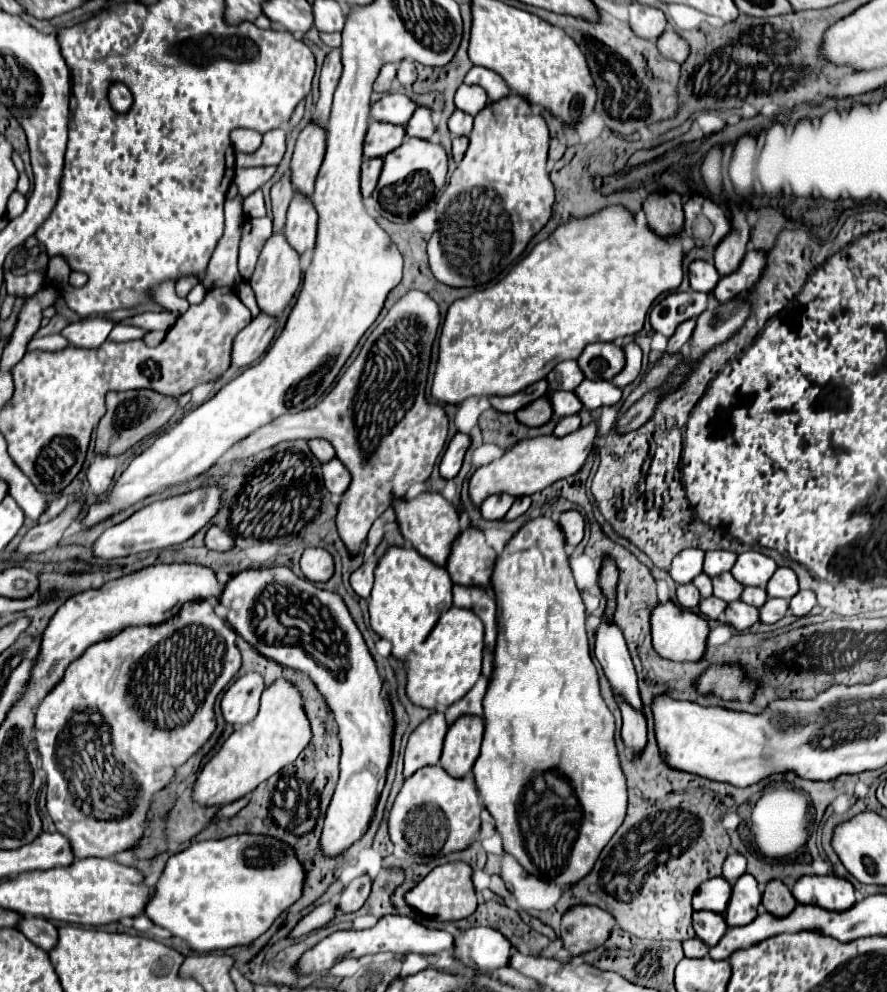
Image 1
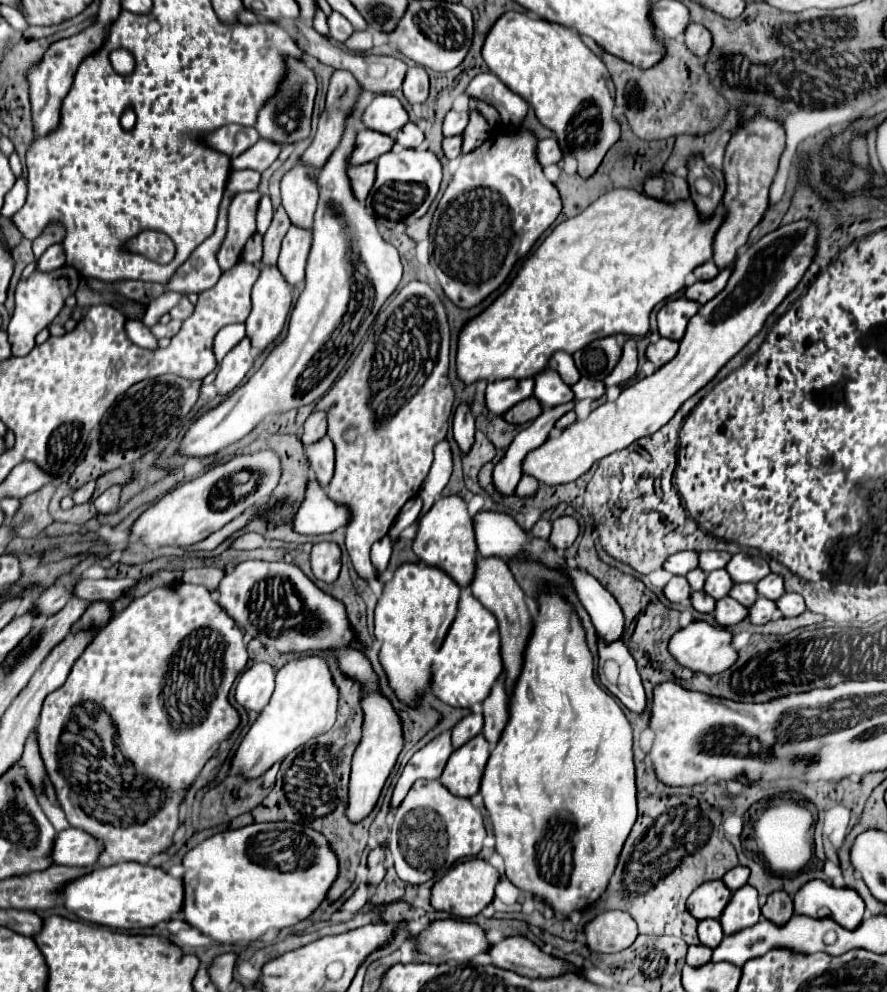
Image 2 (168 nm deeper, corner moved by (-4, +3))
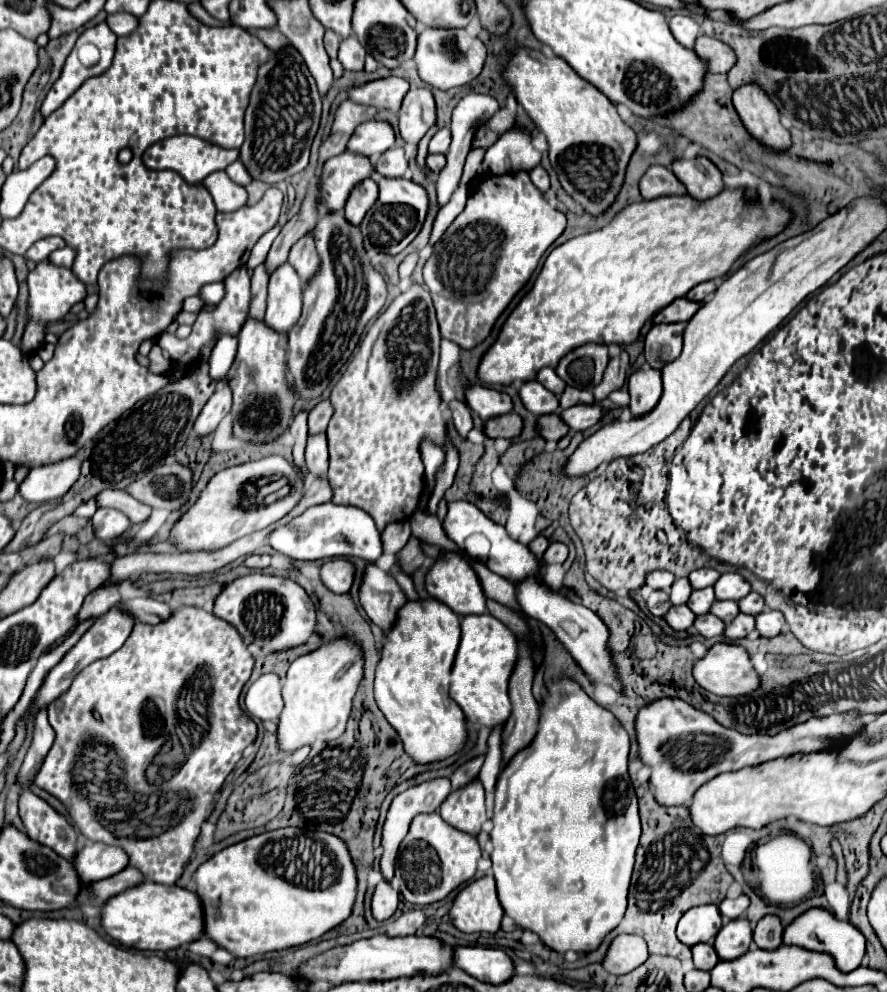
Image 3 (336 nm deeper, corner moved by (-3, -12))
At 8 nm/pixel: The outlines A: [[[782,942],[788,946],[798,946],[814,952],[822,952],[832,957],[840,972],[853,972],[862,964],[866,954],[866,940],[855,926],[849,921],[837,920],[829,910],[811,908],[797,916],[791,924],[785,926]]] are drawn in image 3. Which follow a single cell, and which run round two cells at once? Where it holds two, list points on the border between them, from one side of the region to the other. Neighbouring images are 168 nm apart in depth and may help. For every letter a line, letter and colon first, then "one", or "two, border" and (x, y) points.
A: one

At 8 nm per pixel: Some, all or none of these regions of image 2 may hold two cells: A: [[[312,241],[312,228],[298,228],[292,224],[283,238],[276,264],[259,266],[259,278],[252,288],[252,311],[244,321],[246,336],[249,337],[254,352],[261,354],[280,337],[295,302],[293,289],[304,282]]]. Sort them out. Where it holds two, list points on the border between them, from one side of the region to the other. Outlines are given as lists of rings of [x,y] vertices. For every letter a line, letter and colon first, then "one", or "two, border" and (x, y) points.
A: two, border (277, 264), (277, 268), (293, 288)

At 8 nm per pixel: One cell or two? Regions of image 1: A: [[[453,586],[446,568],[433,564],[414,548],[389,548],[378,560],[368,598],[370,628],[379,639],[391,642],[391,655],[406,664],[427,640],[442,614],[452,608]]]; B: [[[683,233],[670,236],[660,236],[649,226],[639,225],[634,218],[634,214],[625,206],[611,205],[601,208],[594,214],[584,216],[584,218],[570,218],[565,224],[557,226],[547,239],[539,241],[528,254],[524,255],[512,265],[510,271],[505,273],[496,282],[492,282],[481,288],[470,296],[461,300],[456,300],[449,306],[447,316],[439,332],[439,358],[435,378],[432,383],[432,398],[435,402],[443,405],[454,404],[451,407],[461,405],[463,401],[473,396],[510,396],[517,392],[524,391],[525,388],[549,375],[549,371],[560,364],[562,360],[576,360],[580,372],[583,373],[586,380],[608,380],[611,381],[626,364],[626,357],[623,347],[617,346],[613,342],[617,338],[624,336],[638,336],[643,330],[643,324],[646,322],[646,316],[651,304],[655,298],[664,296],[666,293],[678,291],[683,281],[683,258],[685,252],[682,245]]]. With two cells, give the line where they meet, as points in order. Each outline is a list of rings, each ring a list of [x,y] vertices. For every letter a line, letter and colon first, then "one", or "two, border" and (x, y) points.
A: one
B: two, border (612, 342), (594, 341), (589, 343), (576, 359)

